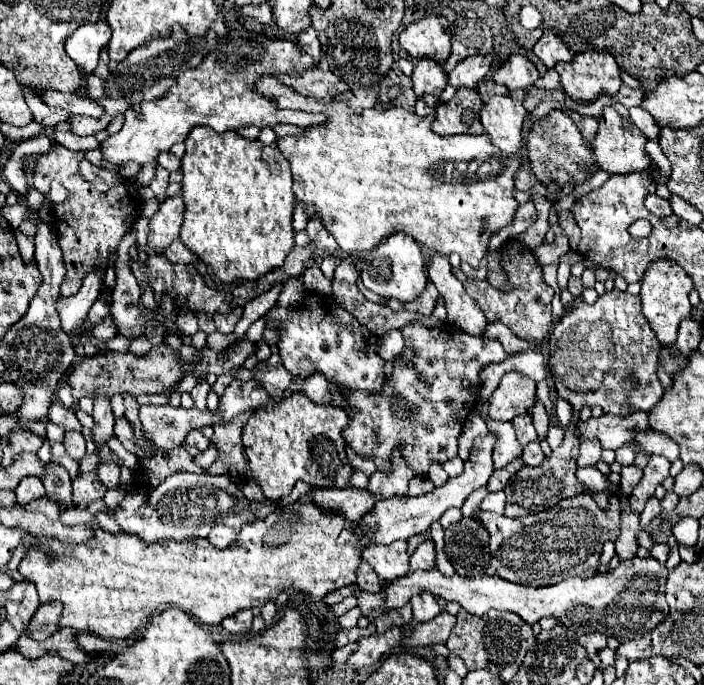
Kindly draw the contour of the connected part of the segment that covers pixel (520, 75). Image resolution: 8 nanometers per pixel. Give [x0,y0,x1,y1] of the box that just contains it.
[493,53,539,89]

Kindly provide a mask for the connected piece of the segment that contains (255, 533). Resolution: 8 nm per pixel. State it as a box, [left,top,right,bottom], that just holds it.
[19,495,363,641]

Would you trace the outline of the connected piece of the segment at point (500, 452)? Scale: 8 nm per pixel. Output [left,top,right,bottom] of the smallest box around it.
[485,419,521,469]

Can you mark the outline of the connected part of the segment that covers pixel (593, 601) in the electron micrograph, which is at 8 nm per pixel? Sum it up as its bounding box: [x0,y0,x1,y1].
[377,557,669,643]

